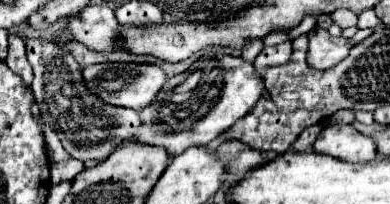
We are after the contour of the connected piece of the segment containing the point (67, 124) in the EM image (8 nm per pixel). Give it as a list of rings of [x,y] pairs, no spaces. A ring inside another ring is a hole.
[[[45,37],[27,39],[27,59],[35,73],[31,89],[35,101],[39,103],[41,117],[45,125],[57,133],[73,159],[105,161],[121,143],[137,133],[141,125],[139,113],[125,107],[111,107],[105,101],[99,101],[99,97],[87,89],[79,63],[61,43]]]

